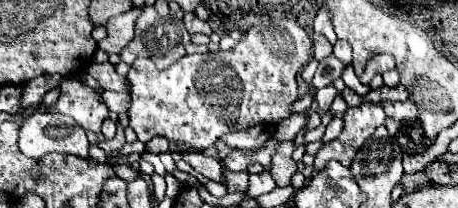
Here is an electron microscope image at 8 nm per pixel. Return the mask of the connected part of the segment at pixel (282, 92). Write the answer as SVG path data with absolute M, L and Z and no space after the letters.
M280 19L268 25L250 27L232 51L184 55L168 69L156 69L150 59L136 59L128 71L132 97L132 105L128 109L130 127L136 131L138 141L142 143L148 143L156 135L162 135L180 149L204 151L230 131L242 131L258 123L274 125L290 115L290 107L298 99L296 75L310 63L312 57L312 39L308 33L296 21Z

